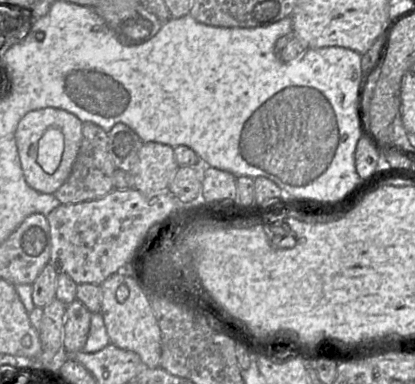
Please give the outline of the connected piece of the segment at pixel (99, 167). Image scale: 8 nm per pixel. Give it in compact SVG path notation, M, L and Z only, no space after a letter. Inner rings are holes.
M83 122L83 140L72 167L70 176L64 184L56 190L54 195L61 204L73 204L96 200L104 197L114 189L113 176L116 170L108 151L108 133L97 124Z

